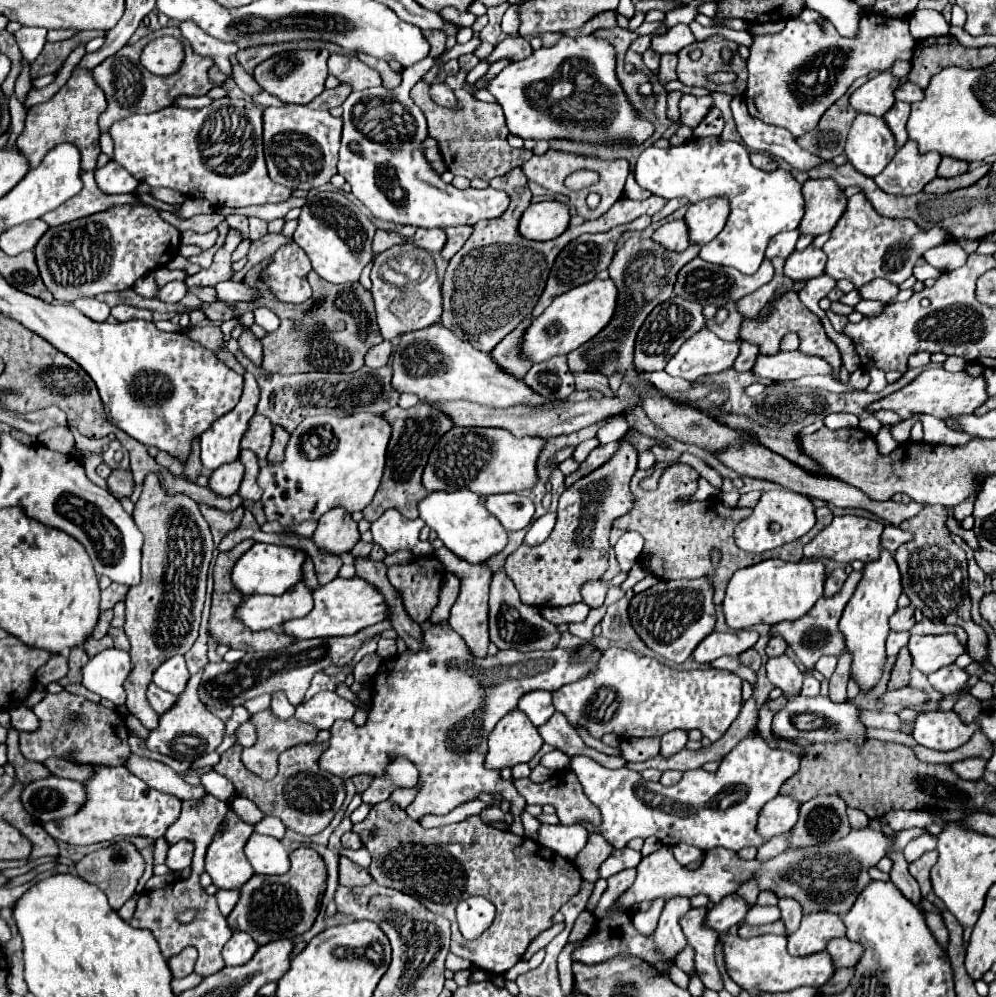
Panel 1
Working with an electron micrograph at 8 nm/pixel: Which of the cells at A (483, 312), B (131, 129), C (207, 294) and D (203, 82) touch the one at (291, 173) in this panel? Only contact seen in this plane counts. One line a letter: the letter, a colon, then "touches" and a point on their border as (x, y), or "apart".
A: apart
B: touches (265, 160)
C: apart
D: apart

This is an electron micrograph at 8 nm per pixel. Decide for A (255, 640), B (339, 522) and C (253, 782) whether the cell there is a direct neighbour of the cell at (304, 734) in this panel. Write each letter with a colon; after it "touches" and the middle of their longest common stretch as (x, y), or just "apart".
A: apart
B: apart
C: touches (277, 762)

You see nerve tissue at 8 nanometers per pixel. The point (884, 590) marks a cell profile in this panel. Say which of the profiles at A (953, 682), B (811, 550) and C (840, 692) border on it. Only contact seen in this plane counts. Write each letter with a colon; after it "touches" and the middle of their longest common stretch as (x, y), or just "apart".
A: apart
B: touches (875, 558)
C: touches (851, 662)

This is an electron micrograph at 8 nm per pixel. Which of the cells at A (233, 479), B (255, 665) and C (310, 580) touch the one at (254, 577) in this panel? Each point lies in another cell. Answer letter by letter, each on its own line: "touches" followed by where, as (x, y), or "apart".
A: apart
B: apart
C: touches (301, 567)

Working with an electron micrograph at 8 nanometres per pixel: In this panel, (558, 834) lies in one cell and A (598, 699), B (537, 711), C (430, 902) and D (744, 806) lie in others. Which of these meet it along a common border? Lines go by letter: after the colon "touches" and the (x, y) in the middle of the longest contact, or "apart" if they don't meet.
A: apart
B: apart
C: touches (554, 851)
D: touches (585, 827)

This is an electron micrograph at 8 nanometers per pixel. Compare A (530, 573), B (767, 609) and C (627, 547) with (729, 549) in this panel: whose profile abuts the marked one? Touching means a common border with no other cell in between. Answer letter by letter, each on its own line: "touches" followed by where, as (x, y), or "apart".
A: touches (631, 495)
B: touches (755, 564)
C: touches (642, 538)

